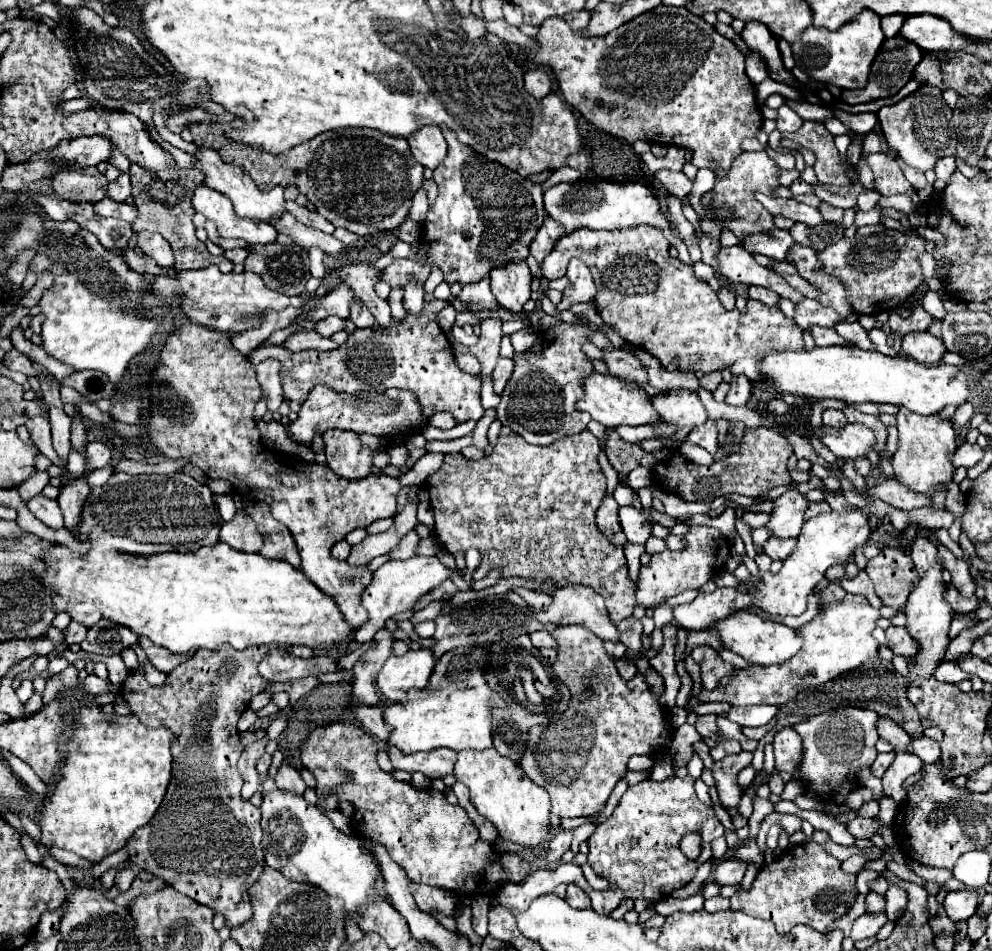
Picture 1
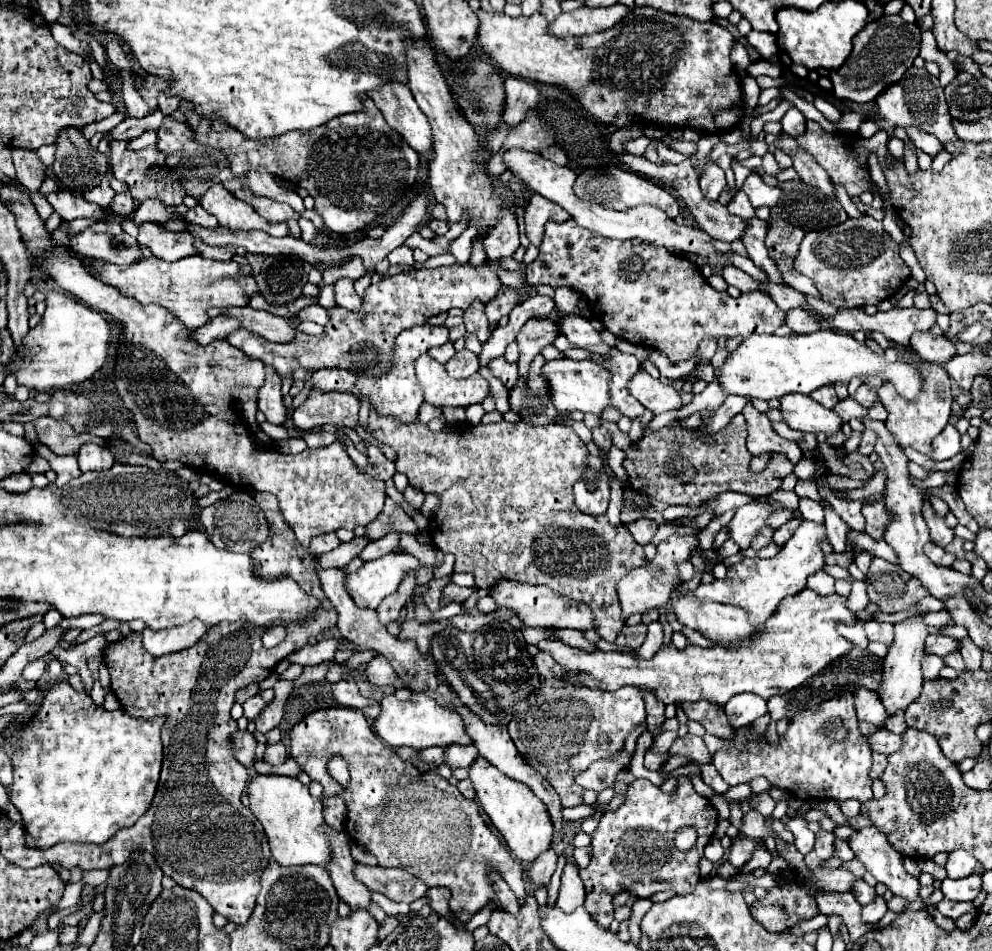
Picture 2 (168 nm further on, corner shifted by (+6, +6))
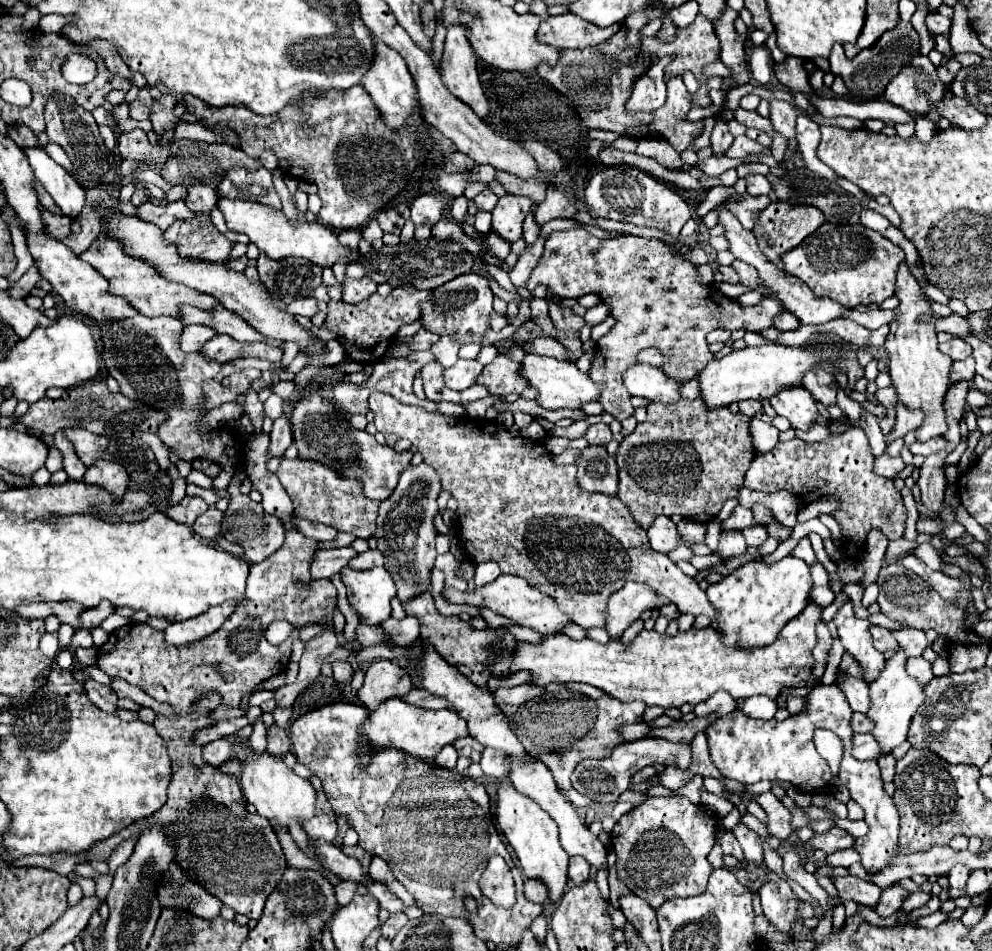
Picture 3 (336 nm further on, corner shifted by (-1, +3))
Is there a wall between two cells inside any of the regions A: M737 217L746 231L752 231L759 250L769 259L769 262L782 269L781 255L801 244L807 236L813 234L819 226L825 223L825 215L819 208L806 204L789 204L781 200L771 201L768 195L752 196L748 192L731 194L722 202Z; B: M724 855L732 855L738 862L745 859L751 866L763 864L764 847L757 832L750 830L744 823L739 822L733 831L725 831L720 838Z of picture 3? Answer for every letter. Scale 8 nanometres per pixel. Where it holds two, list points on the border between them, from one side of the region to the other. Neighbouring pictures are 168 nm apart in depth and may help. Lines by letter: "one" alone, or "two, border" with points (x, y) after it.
A: two, border (772, 201), (758, 215), (752, 225), (752, 230)
B: two, border (732, 831), (739, 845), (744, 858)

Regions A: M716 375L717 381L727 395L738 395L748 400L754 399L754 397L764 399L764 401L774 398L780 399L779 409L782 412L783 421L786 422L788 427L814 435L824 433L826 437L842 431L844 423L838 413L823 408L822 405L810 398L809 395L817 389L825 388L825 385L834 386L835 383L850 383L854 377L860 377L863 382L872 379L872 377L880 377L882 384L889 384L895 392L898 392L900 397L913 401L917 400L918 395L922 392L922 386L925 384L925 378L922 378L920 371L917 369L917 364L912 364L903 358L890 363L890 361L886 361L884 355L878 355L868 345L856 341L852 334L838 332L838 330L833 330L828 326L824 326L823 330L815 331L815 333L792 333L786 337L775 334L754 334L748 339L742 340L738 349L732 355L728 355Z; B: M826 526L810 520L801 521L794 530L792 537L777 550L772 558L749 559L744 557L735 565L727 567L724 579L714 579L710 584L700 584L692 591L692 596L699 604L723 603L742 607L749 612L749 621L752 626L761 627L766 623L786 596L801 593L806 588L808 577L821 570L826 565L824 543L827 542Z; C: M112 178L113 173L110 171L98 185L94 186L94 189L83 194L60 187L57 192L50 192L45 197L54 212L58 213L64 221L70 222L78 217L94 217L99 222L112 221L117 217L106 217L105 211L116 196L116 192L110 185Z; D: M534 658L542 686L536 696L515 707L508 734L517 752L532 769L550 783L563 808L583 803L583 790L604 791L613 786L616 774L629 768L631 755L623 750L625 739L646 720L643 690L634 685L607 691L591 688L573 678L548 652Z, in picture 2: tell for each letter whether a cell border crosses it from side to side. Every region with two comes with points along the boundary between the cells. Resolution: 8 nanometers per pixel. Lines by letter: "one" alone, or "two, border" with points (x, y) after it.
A: two, border (808, 396), (794, 392), (779, 398)
B: one
C: two, border (83, 194), (87, 200), (95, 202), (105, 209)
D: two, border (622, 750), (611, 759), (596, 760), (586, 768), (575, 779), (583, 789)

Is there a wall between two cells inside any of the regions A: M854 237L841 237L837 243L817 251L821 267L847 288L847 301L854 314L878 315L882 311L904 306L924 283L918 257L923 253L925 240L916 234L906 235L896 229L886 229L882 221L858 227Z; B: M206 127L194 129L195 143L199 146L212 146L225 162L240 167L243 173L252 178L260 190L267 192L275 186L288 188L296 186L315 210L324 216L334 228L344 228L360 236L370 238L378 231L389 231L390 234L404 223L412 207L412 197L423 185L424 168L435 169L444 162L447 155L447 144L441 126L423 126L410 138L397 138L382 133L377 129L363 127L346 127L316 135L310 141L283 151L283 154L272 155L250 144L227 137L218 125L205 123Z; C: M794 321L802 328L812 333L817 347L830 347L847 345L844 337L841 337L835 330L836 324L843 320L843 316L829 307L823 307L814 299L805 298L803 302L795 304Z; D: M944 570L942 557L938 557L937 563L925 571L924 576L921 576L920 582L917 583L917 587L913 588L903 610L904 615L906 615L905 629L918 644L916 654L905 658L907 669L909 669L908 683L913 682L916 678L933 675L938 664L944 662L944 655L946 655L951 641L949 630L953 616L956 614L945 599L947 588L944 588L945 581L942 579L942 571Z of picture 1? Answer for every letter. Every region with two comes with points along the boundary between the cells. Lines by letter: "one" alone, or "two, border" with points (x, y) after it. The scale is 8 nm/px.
A: one
B: two, border (407, 138), (409, 151), (425, 167)
C: two, border (834, 328), (813, 325), (808, 329)
D: one

